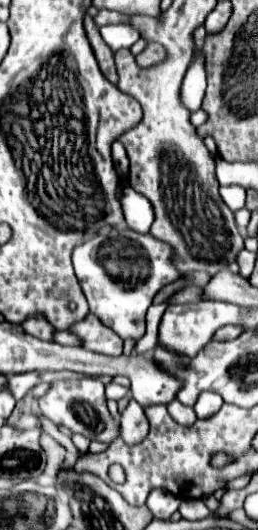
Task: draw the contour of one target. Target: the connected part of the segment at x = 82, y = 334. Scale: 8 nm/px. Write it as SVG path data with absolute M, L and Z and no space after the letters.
M92 313L84 321L76 323L72 331L82 339L84 347L92 351L106 355L122 355L122 339L112 333L112 329L108 329L98 317L92 317Z

